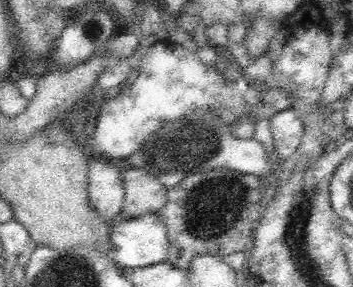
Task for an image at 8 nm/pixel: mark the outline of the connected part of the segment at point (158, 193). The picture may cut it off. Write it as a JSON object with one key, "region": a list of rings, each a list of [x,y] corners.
{"region":[[[124,167],[120,172],[124,186],[121,218],[156,214],[167,202],[167,188],[140,168]]]}

